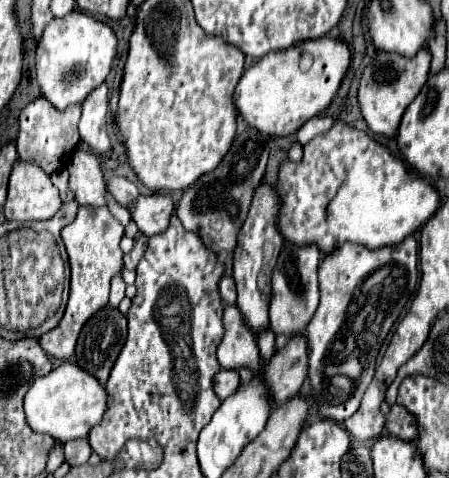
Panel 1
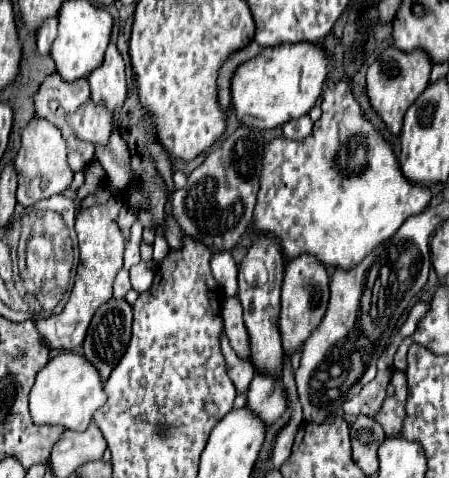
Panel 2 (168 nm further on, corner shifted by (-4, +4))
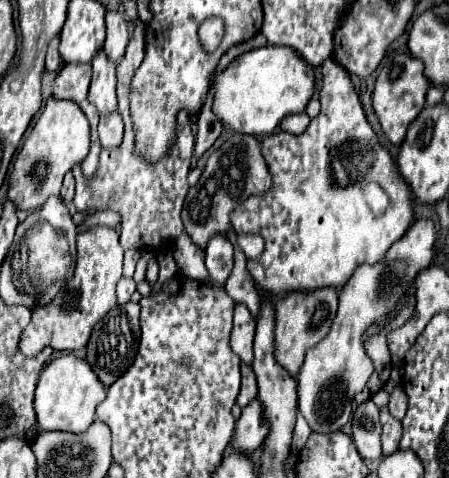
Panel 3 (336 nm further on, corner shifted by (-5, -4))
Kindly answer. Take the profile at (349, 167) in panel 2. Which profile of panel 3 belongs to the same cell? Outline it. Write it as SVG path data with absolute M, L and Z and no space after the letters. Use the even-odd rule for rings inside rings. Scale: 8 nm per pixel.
M332 58L322 64L320 72L320 114L310 120L300 136L284 130L264 136L262 154L272 174L272 188L262 196L250 196L232 212L232 226L238 234L260 234L264 238L264 252L258 260L248 260L246 266L256 286L274 296L324 286L342 288L360 264L378 262L412 222L410 190L368 124L348 72Z

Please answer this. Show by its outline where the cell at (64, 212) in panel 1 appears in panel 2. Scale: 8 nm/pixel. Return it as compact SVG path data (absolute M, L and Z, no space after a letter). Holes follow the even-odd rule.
M51 196L47 200L41 200L35 204L37 210L53 210L63 216L65 224L69 230L73 230L73 220L75 220L75 204L67 196Z

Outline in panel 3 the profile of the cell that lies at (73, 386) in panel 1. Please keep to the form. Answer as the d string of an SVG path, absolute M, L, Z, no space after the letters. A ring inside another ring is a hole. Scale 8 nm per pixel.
M72 354L54 358L40 374L34 396L34 410L40 430L68 430L74 434L86 432L96 418L96 406L104 402L106 390L98 376L94 376L90 364Z

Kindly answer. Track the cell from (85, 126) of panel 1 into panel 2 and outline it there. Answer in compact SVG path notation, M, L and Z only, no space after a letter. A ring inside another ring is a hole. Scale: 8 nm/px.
M111 42L105 54L103 64L89 76L91 100L95 104L103 104L111 114L113 130L119 130L119 122L115 116L115 108L119 108L127 98L127 78L125 78L125 62L119 56L117 46Z

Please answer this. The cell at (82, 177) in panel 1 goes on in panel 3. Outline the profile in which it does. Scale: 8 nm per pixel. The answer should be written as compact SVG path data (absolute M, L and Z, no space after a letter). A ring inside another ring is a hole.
M104 48L98 50L98 56L92 60L92 84L90 84L90 102L96 104L98 112L110 112L116 108L116 64L106 56Z

